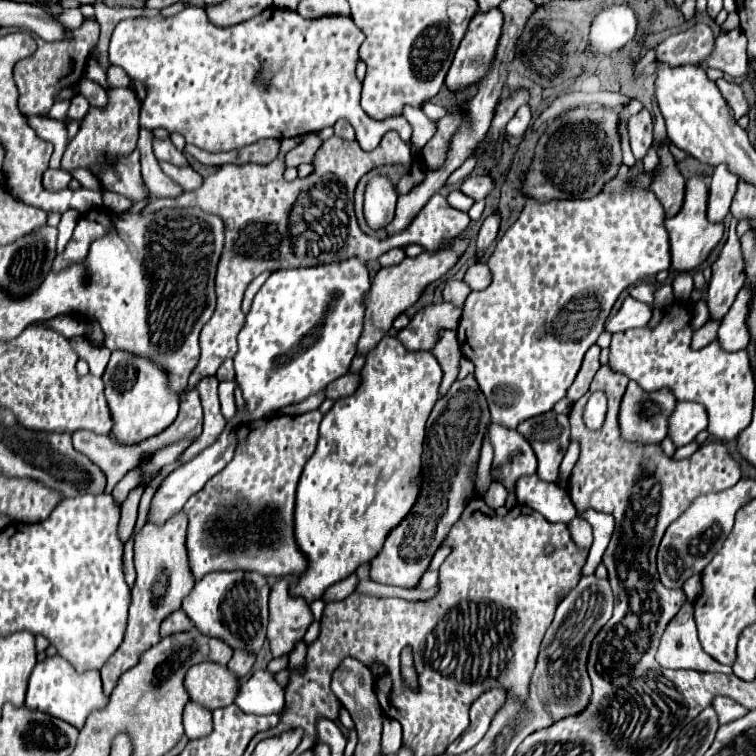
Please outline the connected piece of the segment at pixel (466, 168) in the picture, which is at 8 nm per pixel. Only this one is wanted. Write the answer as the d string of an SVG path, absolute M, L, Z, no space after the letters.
M473 155L469 157L457 170L455 170L447 179L445 185L455 184L465 179L477 164L478 157Z

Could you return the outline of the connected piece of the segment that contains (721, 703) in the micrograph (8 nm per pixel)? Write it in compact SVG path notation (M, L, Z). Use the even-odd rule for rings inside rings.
M716 697L714 703L712 703L712 707L716 709L720 723L736 721L736 719L740 719L740 717L744 717L748 713L748 709L744 709L742 705L738 705L736 701L732 701L728 697Z

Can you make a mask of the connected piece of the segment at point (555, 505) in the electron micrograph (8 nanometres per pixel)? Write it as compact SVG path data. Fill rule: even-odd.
M524 477L516 487L518 503L532 507L552 523L570 523L576 517L576 509L568 491L558 485L540 481L540 477Z

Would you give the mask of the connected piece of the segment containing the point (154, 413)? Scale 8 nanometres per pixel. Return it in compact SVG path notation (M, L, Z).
M114 351L102 375L106 385L106 401L112 415L110 435L122 445L134 445L164 431L178 415L178 395L168 389L166 373L148 359L132 357L132 353Z

